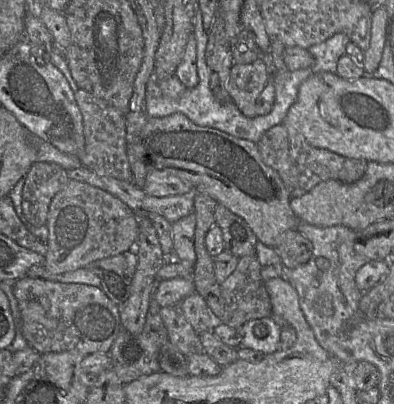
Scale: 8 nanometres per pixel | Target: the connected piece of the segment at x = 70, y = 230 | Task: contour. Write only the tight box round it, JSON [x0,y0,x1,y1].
[44,179,140,275]

